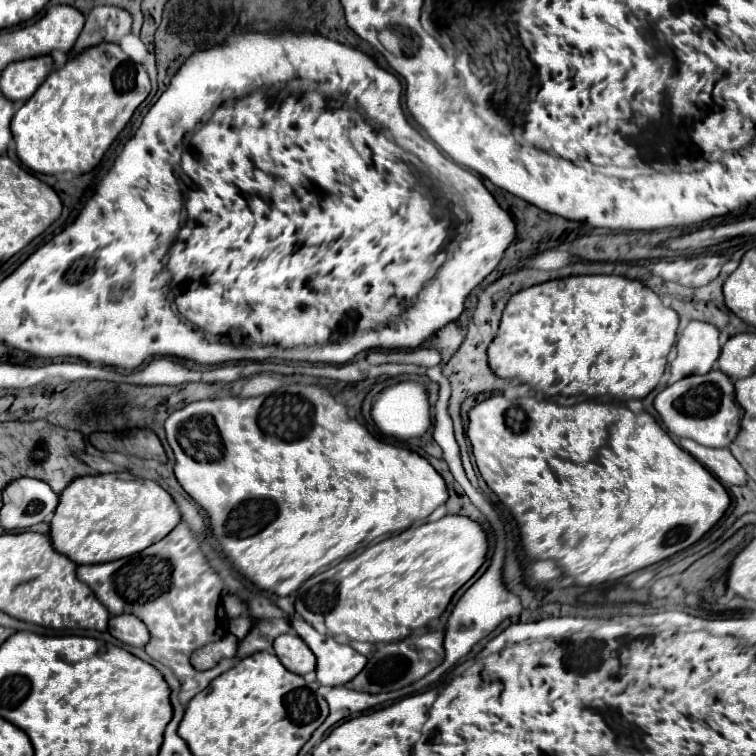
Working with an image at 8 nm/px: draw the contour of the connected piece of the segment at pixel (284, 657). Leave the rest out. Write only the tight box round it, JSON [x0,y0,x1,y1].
[274,632,316,676]

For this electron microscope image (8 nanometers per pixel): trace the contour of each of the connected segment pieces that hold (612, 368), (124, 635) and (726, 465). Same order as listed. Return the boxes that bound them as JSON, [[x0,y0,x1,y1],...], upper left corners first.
[[488,276,678,400],[108,614,148,646],[680,440,748,486]]

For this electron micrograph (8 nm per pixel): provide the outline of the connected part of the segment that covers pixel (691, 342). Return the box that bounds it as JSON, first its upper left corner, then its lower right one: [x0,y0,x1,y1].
[668,322,722,384]

